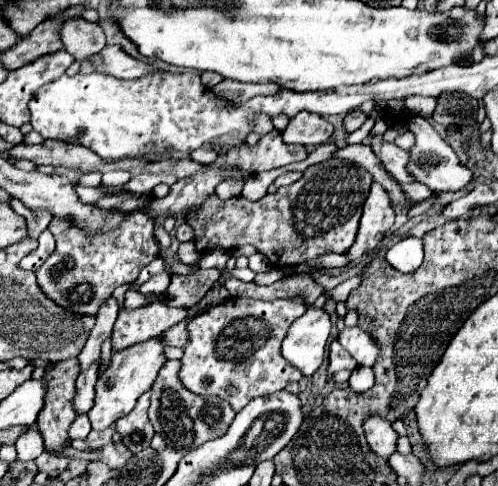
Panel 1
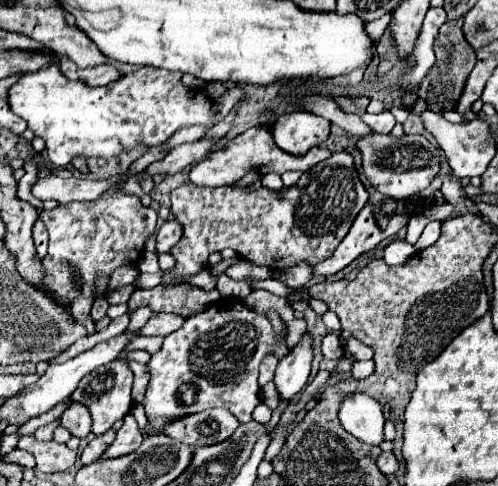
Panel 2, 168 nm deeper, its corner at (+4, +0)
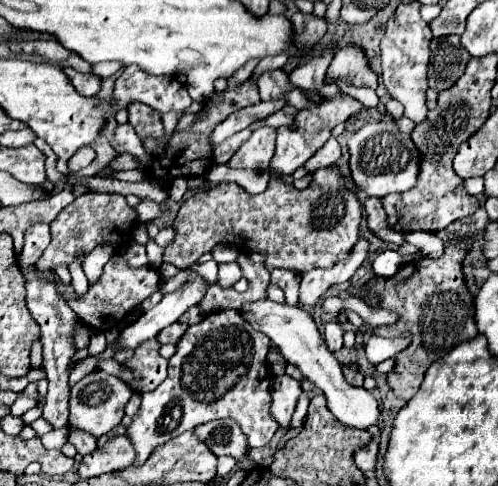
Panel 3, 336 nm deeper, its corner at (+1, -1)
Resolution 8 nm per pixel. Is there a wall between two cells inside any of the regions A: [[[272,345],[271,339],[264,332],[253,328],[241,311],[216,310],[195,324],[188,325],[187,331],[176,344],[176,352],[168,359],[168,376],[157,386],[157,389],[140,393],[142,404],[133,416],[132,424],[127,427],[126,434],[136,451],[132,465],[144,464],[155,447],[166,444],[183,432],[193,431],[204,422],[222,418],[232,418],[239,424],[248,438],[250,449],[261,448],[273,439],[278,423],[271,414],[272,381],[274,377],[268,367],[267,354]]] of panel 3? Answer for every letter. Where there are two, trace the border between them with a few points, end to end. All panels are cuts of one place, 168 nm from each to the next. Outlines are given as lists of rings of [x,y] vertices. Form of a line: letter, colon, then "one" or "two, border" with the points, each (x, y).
A: one

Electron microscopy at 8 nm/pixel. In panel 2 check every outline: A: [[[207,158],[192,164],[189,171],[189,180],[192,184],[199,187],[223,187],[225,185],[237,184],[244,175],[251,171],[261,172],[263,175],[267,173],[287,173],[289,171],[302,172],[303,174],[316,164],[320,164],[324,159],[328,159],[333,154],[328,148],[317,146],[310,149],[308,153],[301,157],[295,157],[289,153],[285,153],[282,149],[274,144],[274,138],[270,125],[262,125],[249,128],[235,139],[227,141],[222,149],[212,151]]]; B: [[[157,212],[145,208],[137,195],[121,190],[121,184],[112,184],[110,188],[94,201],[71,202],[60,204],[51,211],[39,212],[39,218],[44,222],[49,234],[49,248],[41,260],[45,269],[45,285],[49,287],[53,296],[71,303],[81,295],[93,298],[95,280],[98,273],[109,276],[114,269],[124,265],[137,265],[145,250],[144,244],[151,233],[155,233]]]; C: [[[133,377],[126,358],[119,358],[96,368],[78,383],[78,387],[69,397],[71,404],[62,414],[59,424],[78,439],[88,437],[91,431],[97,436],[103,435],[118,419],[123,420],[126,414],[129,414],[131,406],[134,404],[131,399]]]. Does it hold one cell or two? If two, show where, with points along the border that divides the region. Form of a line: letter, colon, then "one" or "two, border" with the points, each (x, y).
A: one
B: one
C: two, border (71, 402), (78, 402), (87, 409), (91, 430)

